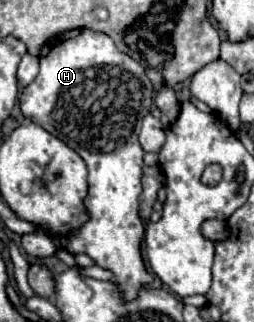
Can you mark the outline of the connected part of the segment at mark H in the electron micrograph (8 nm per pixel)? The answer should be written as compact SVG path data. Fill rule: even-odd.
M89 28L69 30L51 38L39 54L39 64L39 76L21 92L21 112L27 120L43 126L47 132L73 148L89 168L89 192L83 200L89 220L81 228L67 232L67 250L71 254L87 254L95 260L95 264L111 270L117 278L119 290L127 300L133 300L139 288L153 280L141 260L141 238L145 228L137 214L141 194L141 168L145 156L145 150L139 144L139 130L153 104L153 84L147 78L143 64L119 52L115 42L107 34Z

